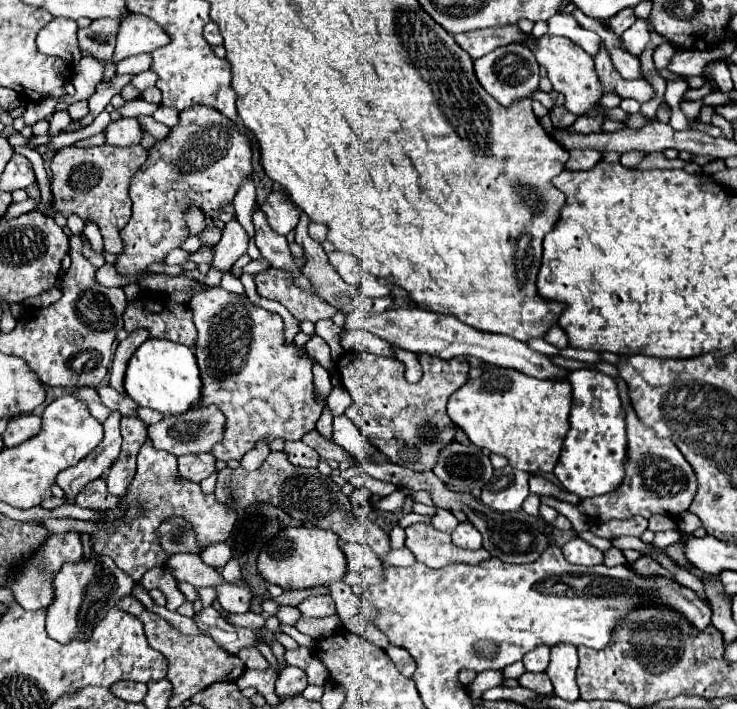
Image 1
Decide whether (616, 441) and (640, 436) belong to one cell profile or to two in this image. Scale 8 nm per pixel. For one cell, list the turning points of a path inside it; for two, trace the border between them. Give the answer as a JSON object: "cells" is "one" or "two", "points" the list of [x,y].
{"cells":"two","points":[[581,498],[611,493],[624,479],[624,460],[626,460],[627,448],[626,423],[615,379]]}

